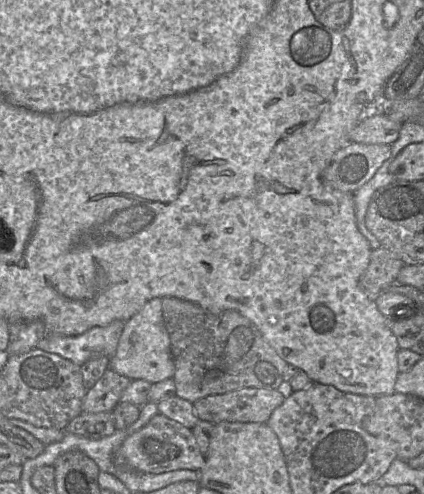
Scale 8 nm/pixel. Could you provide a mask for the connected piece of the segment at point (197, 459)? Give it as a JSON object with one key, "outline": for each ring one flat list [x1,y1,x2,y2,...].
{"outline":[[161,413,129,435,114,451,113,463,121,471,161,474,187,469,200,472,205,456,200,452,192,430]]}

